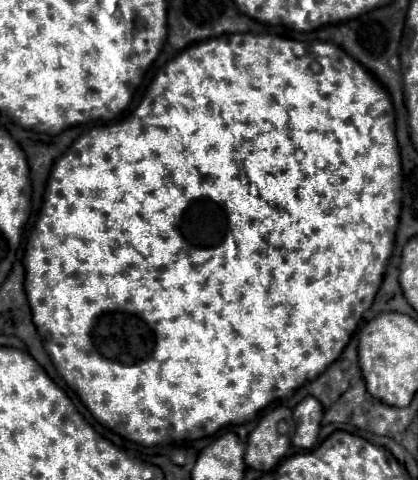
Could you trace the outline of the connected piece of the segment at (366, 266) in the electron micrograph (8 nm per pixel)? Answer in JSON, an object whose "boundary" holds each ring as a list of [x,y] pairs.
{"boundary":[[[230,33],[230,35],[206,39],[202,43],[186,47],[178,57],[174,57],[158,72],[140,101],[140,105],[134,109],[134,113],[130,113],[122,121],[90,129],[86,135],[76,139],[72,147],[54,163],[48,185],[46,185],[40,219],[26,245],[26,257],[24,257],[26,270],[24,289],[28,295],[30,309],[32,309],[34,325],[44,341],[44,349],[48,351],[58,373],[64,377],[66,385],[76,391],[82,403],[104,427],[112,429],[120,437],[126,437],[128,441],[134,441],[146,447],[210,437],[216,431],[220,431],[224,425],[242,425],[246,421],[254,421],[266,405],[276,401],[276,395],[282,397],[287,393],[287,398],[290,398],[298,388],[308,381],[314,381],[330,363],[338,359],[346,343],[349,343],[350,337],[361,327],[364,312],[372,305],[376,291],[385,276],[386,267],[392,255],[396,227],[399,223],[400,199],[402,199],[402,169],[400,169],[398,143],[394,135],[392,101],[388,93],[384,91],[384,87],[358,61],[352,61],[352,57],[344,53],[340,47],[332,43],[320,43],[320,41],[302,43],[302,41],[278,35],[254,35],[254,33]]]}

